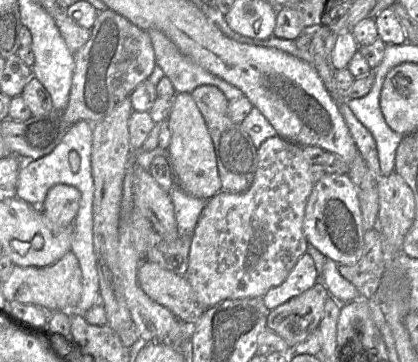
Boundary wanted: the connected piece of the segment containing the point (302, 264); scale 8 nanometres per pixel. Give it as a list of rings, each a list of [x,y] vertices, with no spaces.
[[[303,254],[292,268],[286,279],[278,286],[271,288],[263,297],[263,302],[270,311],[277,306],[299,296],[319,281],[312,257]]]

